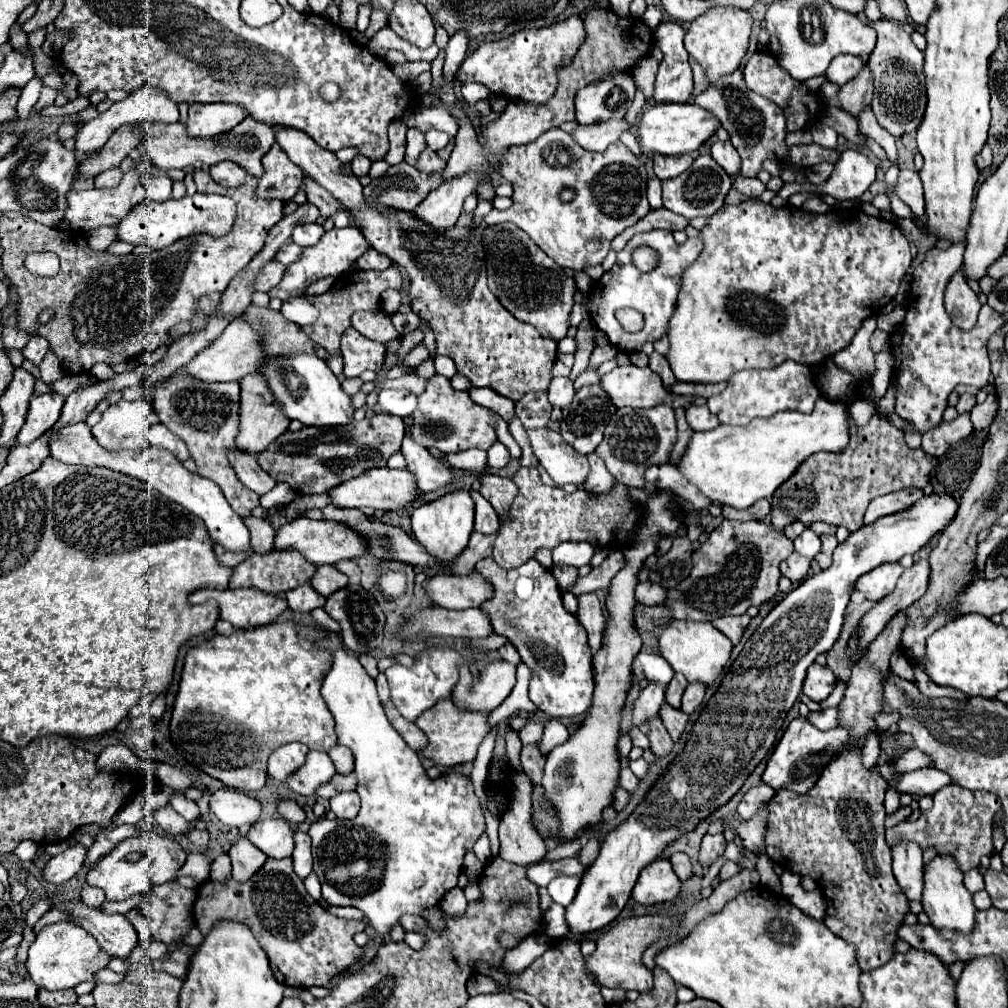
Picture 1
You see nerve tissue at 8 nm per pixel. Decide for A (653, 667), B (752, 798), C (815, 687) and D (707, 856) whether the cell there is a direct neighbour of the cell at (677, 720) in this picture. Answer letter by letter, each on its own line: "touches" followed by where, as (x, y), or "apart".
A: apart
B: apart
C: apart
D: apart

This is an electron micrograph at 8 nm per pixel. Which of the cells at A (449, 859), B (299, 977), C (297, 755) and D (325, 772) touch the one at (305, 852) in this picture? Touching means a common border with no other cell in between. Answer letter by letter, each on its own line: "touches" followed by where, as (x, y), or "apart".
A: touches (311, 850)
B: touches (294, 870)
C: apart
D: apart

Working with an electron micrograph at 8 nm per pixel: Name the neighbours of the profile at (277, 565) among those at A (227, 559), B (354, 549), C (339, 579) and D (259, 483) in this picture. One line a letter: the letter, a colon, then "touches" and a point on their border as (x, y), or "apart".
A: touches (240, 562)
B: touches (298, 553)
C: touches (313, 574)
D: apart

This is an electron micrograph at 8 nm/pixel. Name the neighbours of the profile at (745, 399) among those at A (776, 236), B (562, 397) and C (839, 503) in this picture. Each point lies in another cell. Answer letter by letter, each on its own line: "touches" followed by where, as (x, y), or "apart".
A: touches (772, 366)
B: apart
C: apart

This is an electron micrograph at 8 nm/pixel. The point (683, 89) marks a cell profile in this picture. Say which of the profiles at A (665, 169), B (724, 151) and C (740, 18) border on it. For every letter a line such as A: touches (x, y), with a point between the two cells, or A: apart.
A: apart
B: apart
C: touches (685, 45)

